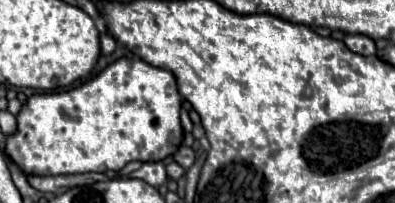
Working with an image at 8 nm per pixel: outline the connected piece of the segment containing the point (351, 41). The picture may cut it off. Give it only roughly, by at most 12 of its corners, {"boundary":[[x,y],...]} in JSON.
{"boundary":[[365,34],[345,36],[349,50],[373,56],[375,42]]}

